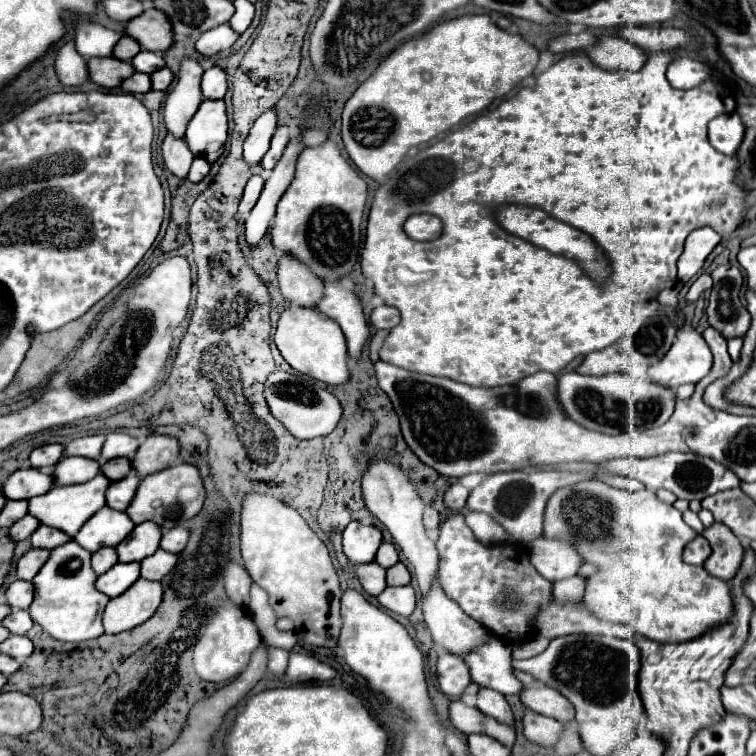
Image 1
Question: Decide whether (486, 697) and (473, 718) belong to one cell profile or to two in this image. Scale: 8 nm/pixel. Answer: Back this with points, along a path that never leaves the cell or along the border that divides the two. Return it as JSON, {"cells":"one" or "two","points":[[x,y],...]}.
{"cells":"two","points":[[475,707],[478,708],[480,712],[483,712],[486,716],[492,717],[494,718],[494,720],[500,721],[500,724],[505,724],[514,727]]}

